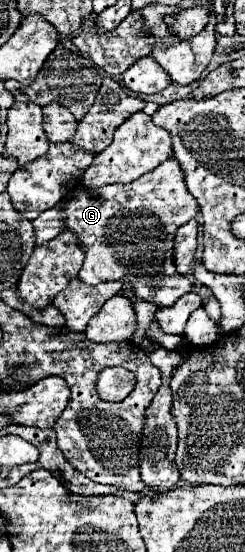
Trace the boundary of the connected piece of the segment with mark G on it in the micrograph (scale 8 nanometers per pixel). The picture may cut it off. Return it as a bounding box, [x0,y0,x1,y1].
[62,158,200,306]

